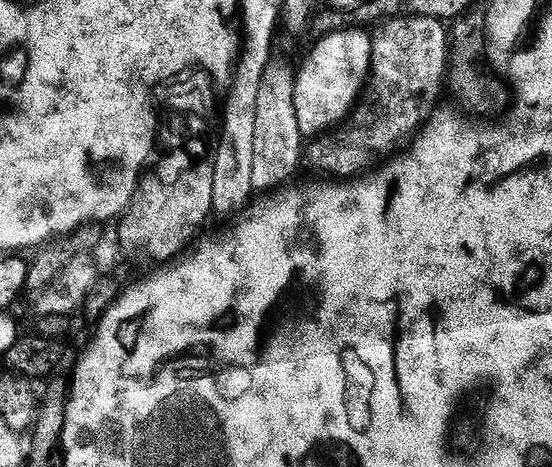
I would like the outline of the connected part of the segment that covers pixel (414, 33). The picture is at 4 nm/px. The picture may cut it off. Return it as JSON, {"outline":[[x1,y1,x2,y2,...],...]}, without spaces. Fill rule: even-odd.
{"outline":[[411,17,390,19,381,26,382,34,373,38,374,50,368,78,368,95,363,96,350,114,348,123,343,124,340,133,346,136,347,146,368,153,389,153,397,150,401,141,409,142,431,120,430,112,438,105,442,97,442,88,446,85,446,29,443,22,435,17],[398,121,410,121,406,129]]}

